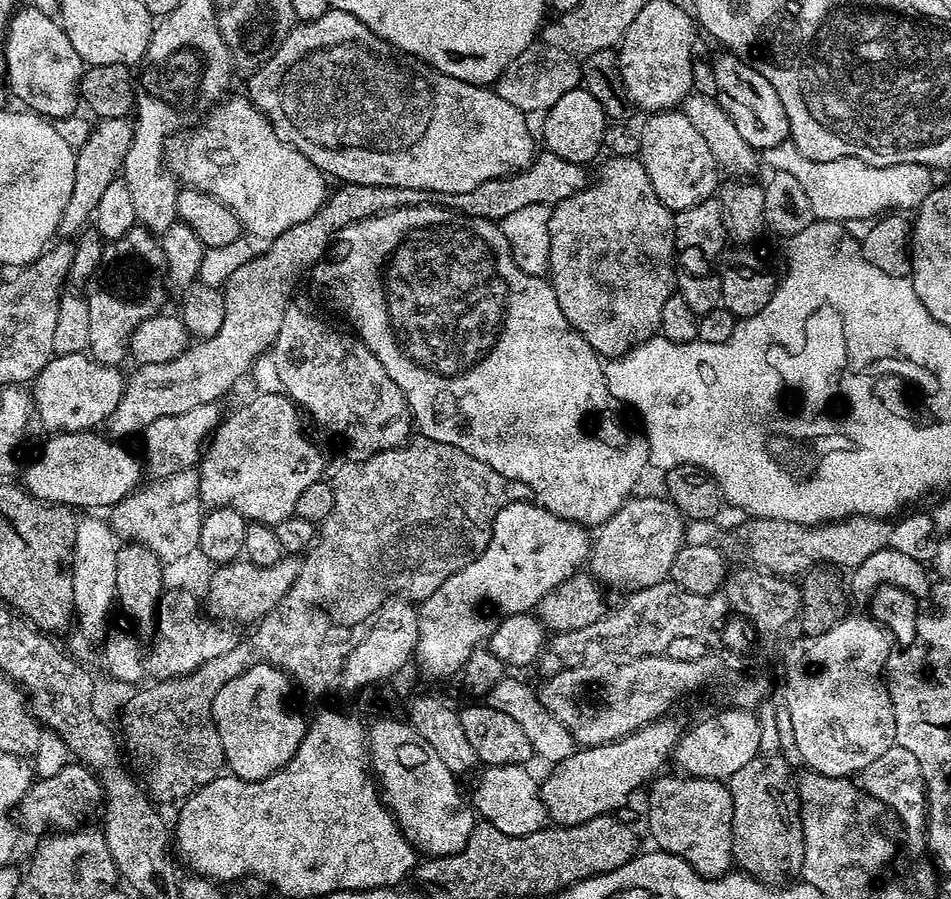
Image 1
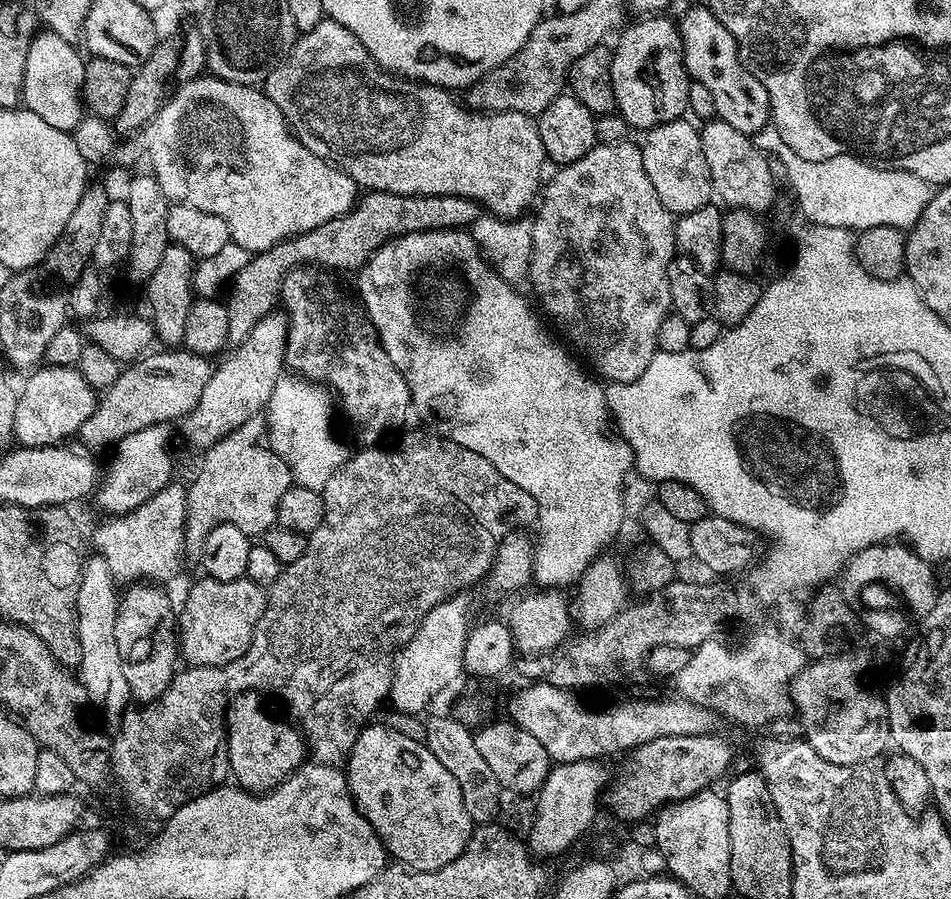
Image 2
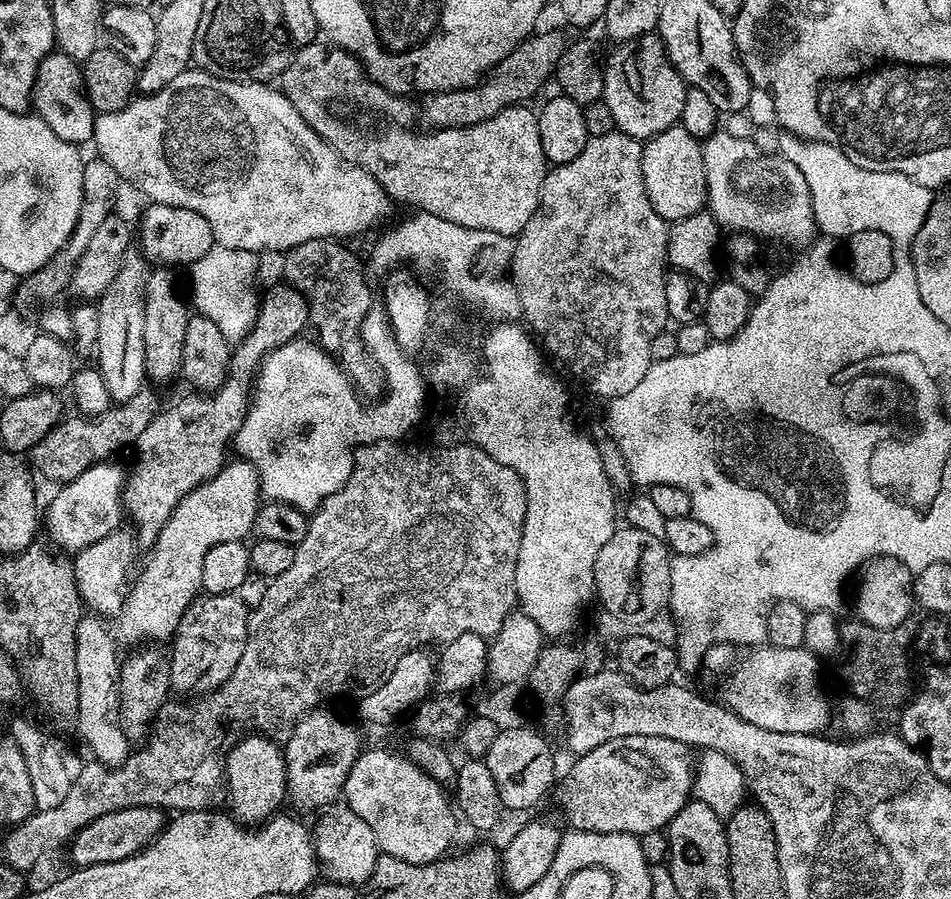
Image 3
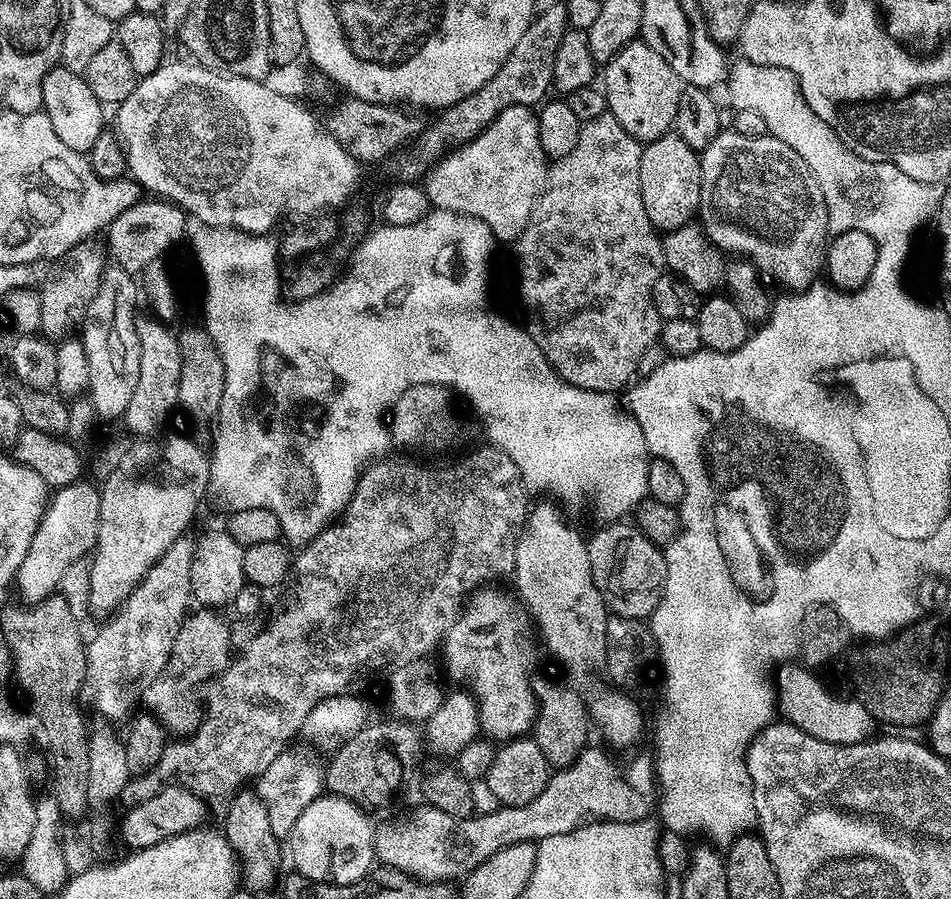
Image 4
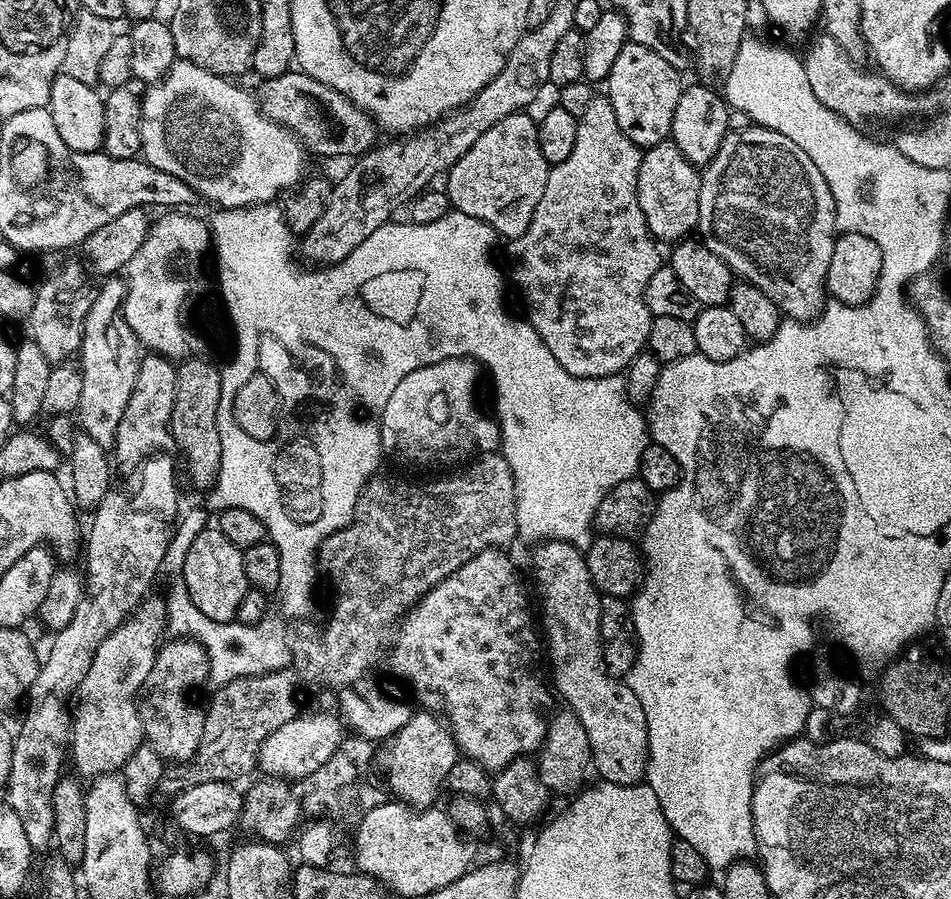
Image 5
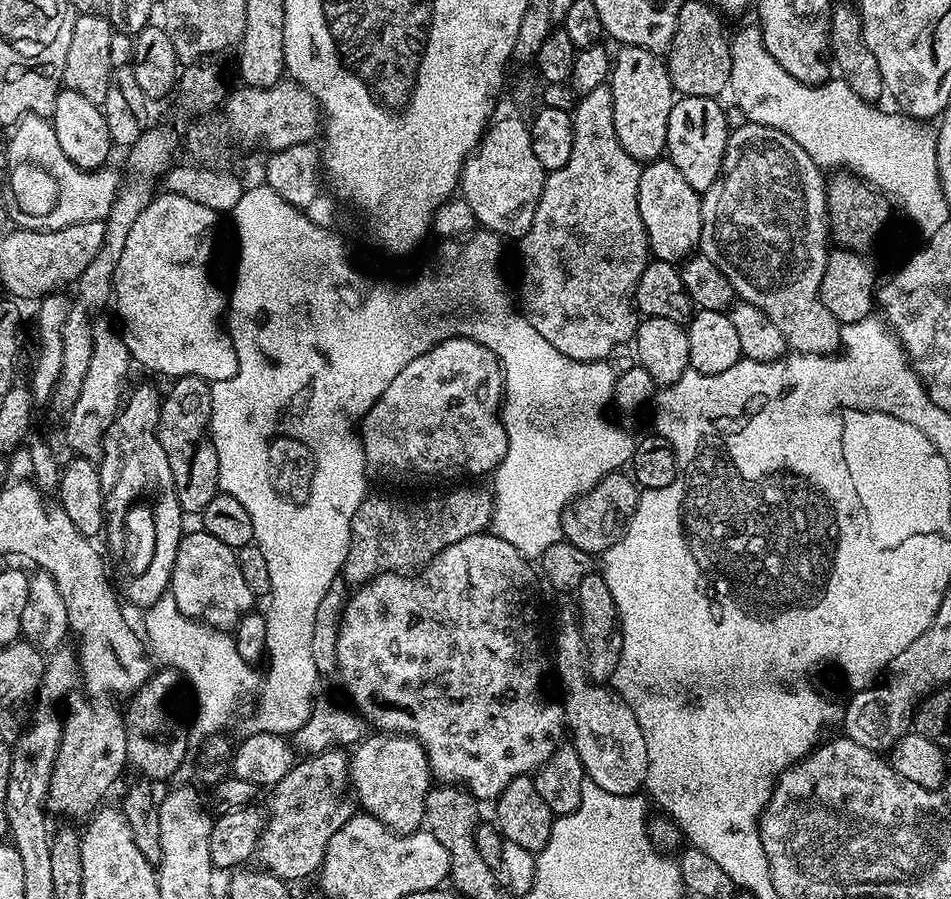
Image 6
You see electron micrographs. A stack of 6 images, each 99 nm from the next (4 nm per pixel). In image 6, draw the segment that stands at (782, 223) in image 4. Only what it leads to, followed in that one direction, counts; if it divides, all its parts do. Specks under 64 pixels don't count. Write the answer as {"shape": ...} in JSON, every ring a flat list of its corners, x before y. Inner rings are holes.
{"shape":[[751,122,741,125,741,128,731,129,719,178,702,193,699,251,726,274,743,303,758,306,764,314,770,314,770,322,782,330,782,338,786,338,793,353,809,352,819,356,835,353,841,347,842,325,826,310,820,297,822,274,830,251,825,173,794,138,770,126]]}

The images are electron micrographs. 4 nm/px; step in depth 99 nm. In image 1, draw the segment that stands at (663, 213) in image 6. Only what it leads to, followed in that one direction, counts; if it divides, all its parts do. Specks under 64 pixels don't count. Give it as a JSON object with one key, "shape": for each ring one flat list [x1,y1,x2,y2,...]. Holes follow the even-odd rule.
{"shape":[[680,110,658,112,649,115,647,119,644,128,639,129,638,158,646,174,650,174,654,194,658,194,658,198,674,214,690,206,698,206,698,202,703,200,713,199,717,195,722,176,714,154,710,154,710,146,706,146,694,122,690,122,690,118,686,118]]}

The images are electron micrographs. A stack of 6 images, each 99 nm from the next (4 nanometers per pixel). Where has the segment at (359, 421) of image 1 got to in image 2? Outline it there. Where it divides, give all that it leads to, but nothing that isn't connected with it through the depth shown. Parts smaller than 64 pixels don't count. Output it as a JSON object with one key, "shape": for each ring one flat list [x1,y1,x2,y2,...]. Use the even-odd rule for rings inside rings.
{"shape":[[316,266,291,268,282,282,280,300,288,318,288,341,284,363,289,373,328,389,335,403,352,420,376,416,376,428,388,432,396,428,412,408,406,378,380,345,376,327,363,307]]}

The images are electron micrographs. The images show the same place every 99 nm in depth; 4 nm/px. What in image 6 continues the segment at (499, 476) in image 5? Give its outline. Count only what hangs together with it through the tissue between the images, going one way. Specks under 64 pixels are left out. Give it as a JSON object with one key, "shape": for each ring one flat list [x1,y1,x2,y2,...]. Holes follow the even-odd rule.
{"shape":[[456,488,429,500,391,500,369,495,358,506,352,523,352,541,342,569,343,579,361,586,384,572,419,570,437,554,462,538,479,536,492,519,493,493,484,488]]}

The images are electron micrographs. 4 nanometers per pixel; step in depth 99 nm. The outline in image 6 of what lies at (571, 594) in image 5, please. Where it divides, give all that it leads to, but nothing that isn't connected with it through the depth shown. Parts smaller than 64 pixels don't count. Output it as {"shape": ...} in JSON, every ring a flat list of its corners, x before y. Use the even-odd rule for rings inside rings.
{"shape":[[564,612,560,616,560,625,556,628,556,672,564,687,564,714,571,735,572,732,576,735,574,745,587,772,587,779,612,792,639,793,648,782,648,751,642,726,632,707,615,688,603,688,588,680,584,673,584,660,586,661,586,645,578,627,577,613]]}

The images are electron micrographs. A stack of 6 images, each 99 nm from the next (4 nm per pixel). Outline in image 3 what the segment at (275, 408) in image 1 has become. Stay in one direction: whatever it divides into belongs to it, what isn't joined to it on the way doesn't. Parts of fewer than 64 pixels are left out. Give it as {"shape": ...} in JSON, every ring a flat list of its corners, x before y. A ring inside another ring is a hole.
{"shape":[[236,458,236,461,225,463,214,478,210,478,205,484,199,484,172,511,172,516,166,526,156,537,154,551,156,557,144,568,144,573,131,585,127,599,118,617,120,623,119,639,121,640,146,640,142,642,167,641,175,633,180,619,188,612,188,607,196,599,202,588,202,562,206,554,214,546,222,542,234,542,244,540,247,532,253,531,256,522,256,512,262,503,262,489,260,487,260,475,256,473,256,468,249,460]]}

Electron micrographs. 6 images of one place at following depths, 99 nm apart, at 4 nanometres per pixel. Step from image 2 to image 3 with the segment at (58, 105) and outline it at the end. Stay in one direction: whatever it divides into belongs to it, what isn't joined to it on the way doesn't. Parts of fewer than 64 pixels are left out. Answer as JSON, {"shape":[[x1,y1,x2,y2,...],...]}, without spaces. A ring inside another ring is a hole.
{"shape":[[59,50,49,52,48,56,38,66,36,86,34,89,34,108,41,120,58,134,67,144,84,146,92,140,92,131,96,125,97,113,85,95,84,77,79,63]]}

